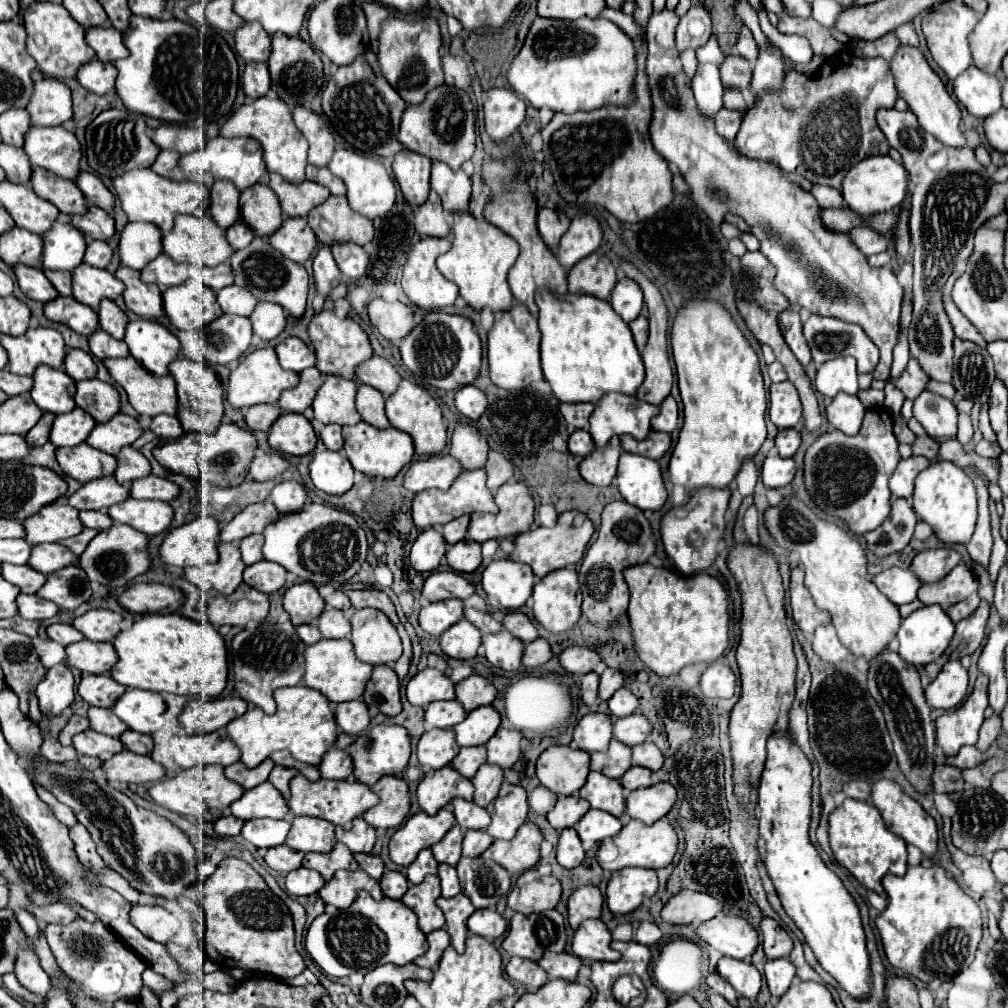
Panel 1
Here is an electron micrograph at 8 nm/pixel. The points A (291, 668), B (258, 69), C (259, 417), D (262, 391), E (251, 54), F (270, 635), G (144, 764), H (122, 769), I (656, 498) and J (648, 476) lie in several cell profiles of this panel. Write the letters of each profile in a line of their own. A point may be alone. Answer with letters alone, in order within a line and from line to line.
A F
B
C
D
E
G H
I J

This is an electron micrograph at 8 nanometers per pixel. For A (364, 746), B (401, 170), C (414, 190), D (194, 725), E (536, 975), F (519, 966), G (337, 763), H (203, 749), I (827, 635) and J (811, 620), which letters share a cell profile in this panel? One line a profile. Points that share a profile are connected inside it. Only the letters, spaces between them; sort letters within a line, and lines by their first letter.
A
B C
D
E F
G
H
I
J

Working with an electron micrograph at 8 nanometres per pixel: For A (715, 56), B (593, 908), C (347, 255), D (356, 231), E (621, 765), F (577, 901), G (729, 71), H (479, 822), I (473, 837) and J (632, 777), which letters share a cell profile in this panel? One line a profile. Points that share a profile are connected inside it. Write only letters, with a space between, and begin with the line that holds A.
A
B F
C
D
E
G
H
I
J

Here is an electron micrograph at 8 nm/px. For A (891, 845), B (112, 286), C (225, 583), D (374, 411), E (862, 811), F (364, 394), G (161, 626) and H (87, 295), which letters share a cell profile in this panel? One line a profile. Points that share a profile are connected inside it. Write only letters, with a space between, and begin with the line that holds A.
A E
B H
C
D F
G

